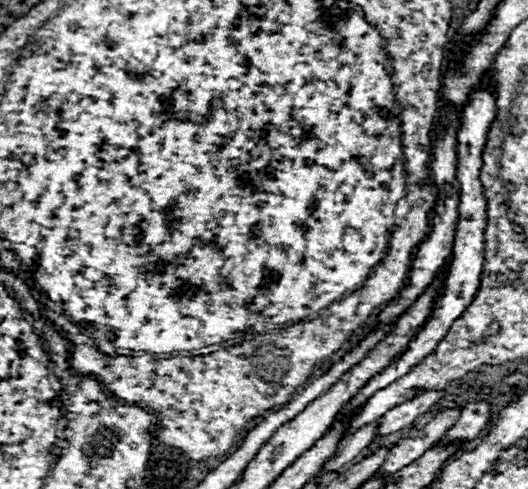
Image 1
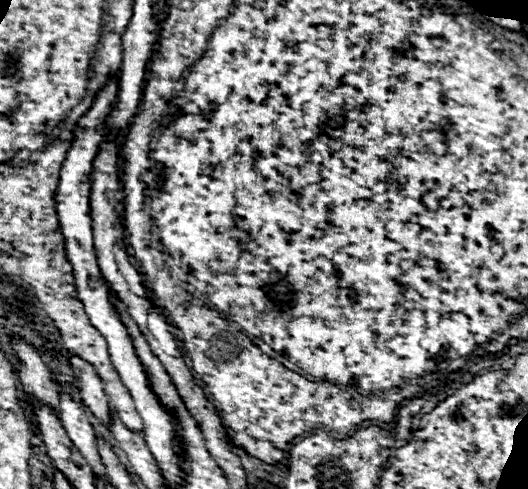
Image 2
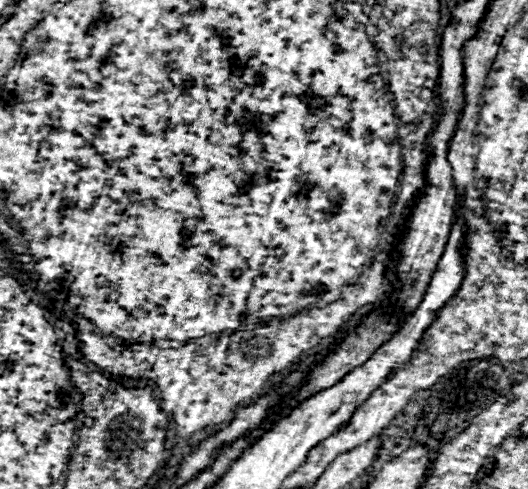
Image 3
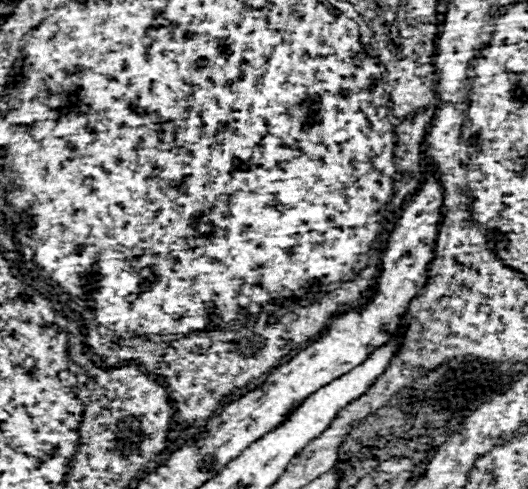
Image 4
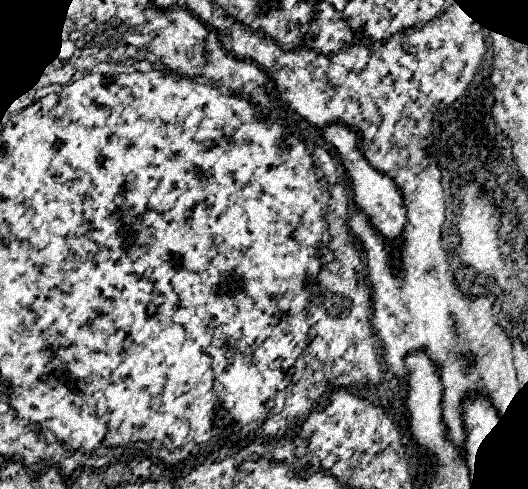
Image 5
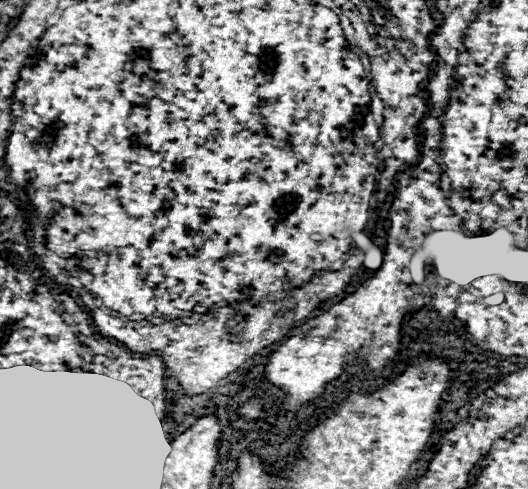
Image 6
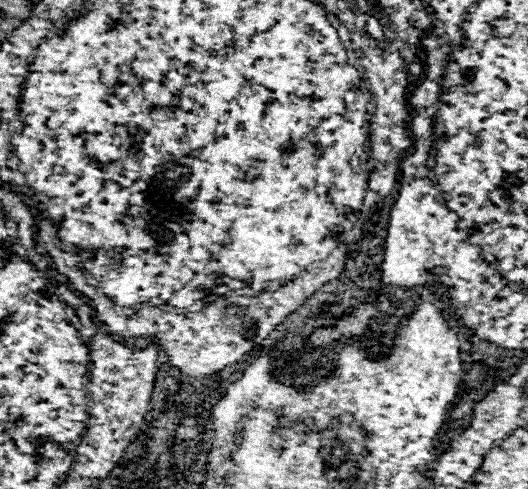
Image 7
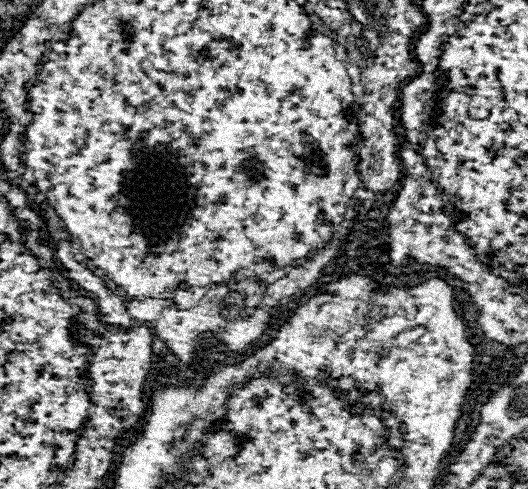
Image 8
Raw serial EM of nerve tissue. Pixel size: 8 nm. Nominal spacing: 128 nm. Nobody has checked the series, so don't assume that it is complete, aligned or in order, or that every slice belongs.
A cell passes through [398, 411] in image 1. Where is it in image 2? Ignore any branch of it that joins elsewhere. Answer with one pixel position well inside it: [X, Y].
[89, 383]

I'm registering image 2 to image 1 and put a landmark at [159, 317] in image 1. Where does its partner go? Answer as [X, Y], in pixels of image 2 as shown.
[335, 350]

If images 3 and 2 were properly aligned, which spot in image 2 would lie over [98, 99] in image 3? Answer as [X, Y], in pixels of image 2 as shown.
[470, 169]

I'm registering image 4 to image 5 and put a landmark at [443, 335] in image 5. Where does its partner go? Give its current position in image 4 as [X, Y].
[261, 445]

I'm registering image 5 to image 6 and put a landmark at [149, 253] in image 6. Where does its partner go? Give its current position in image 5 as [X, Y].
[222, 352]

